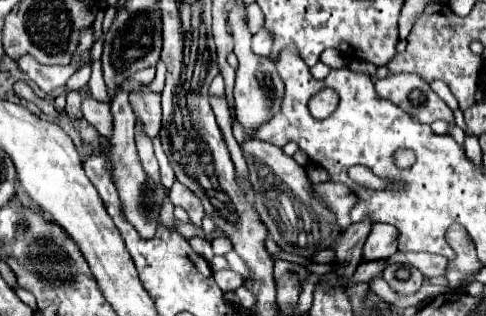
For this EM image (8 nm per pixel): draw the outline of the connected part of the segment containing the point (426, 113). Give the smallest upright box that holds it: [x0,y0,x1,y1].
[376,73,464,145]

